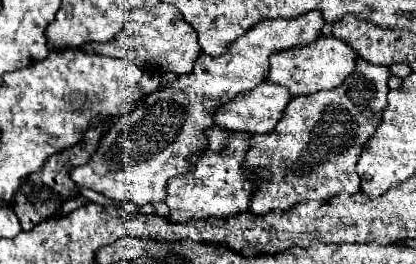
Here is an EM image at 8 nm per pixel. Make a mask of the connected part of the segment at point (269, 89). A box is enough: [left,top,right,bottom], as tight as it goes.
[215,81,293,133]

